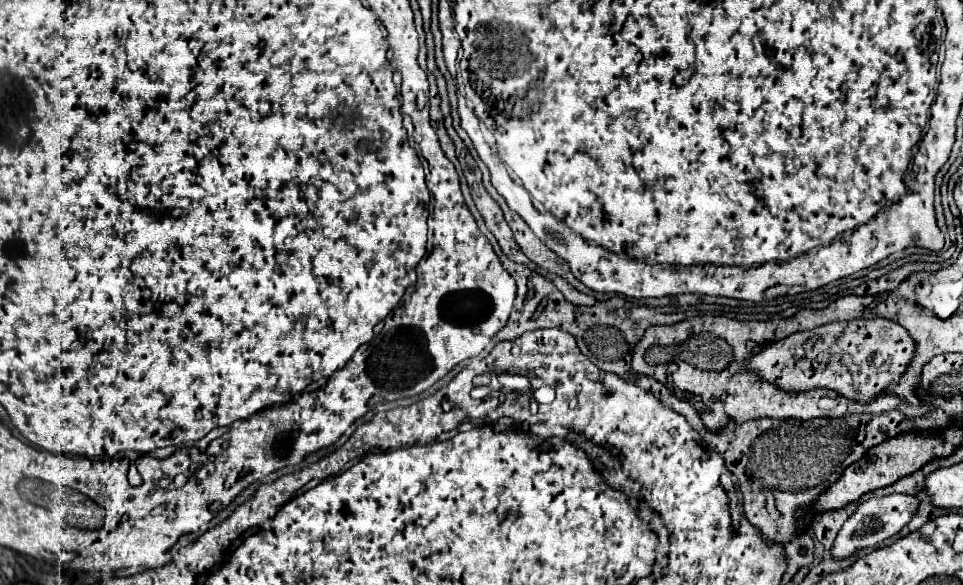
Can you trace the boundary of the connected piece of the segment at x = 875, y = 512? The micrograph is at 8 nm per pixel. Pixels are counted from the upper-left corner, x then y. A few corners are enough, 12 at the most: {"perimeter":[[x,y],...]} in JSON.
{"perimeter":[[869,498],[839,530],[831,556],[879,546],[911,520],[917,498]]}

